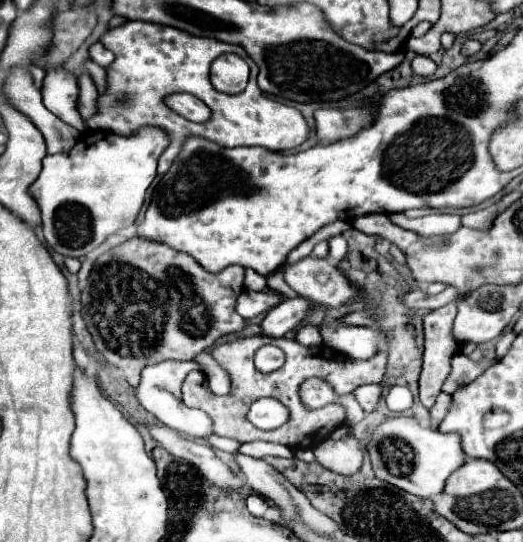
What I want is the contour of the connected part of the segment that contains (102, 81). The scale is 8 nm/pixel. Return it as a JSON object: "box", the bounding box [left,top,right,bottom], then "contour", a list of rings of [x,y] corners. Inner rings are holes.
{"box":[85,61,107,93],"contour":[[[87,61],[85,67],[89,69],[89,75],[91,75],[93,83],[97,85],[99,93],[105,93],[105,91],[107,91],[107,73],[105,73],[105,69],[99,67],[99,65],[95,65],[93,61]]]}

